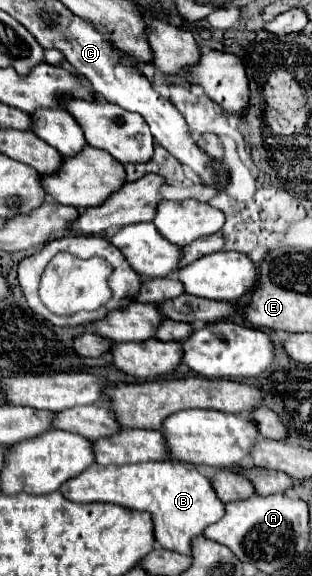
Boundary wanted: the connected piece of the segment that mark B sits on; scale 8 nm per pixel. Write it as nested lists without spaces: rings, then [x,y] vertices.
[[[148,461],[134,465],[100,467],[94,463],[88,471],[68,479],[60,493],[74,503],[116,503],[136,511],[148,511],[154,523],[156,543],[168,551],[190,555],[190,541],[196,535],[216,523],[224,515],[224,503],[216,497],[216,491],[208,477],[204,477],[196,467],[170,463],[170,461]]]

